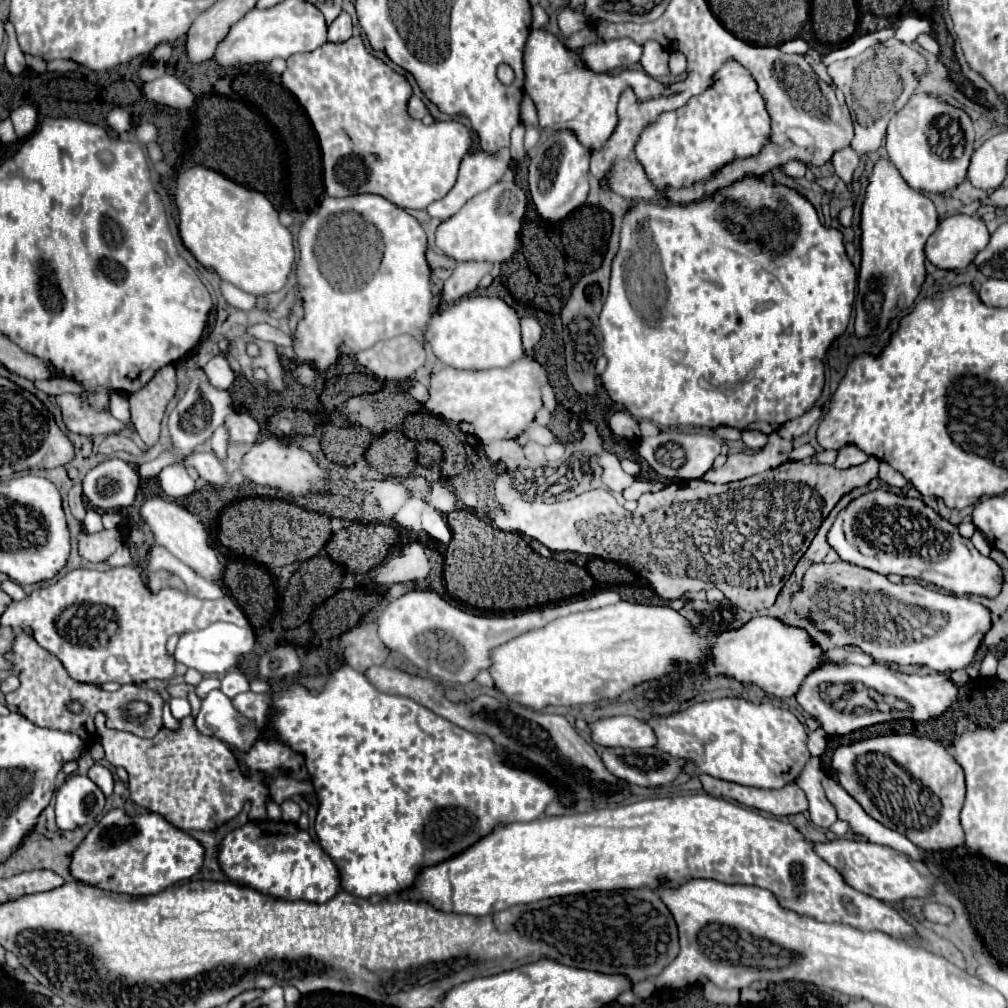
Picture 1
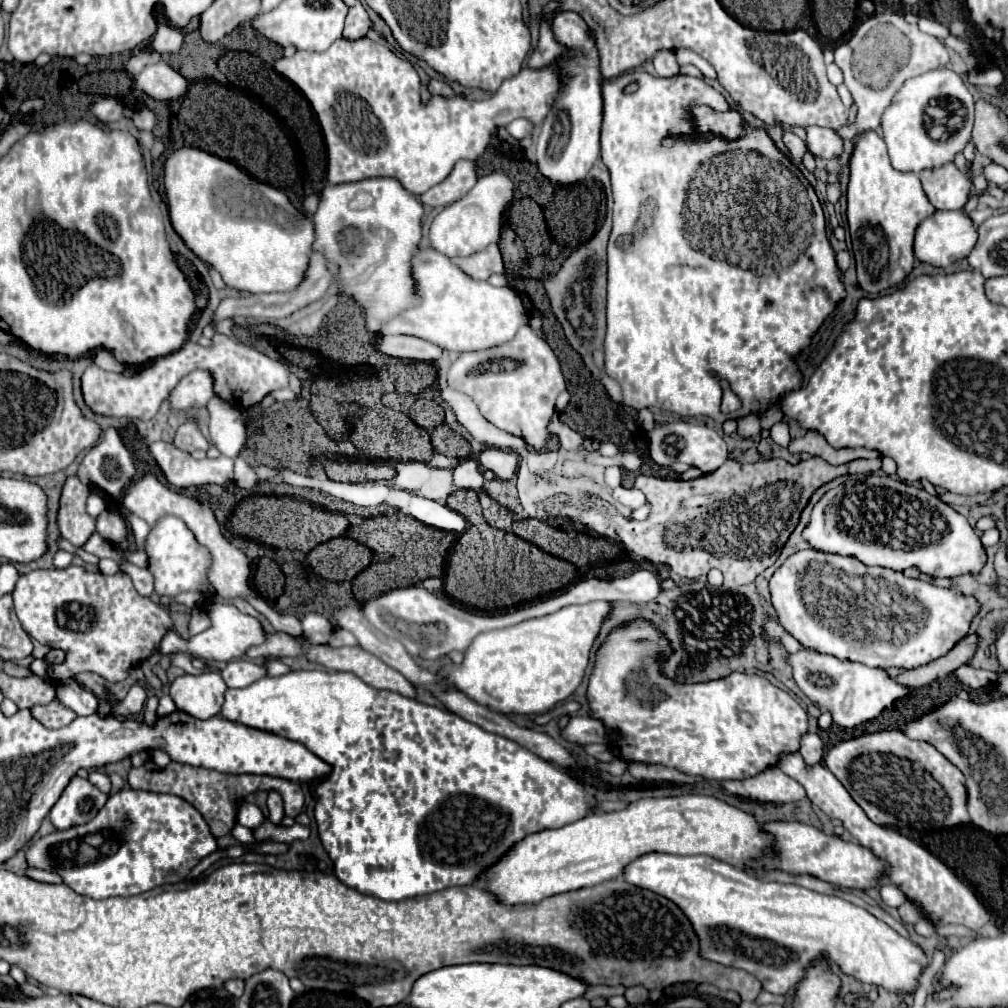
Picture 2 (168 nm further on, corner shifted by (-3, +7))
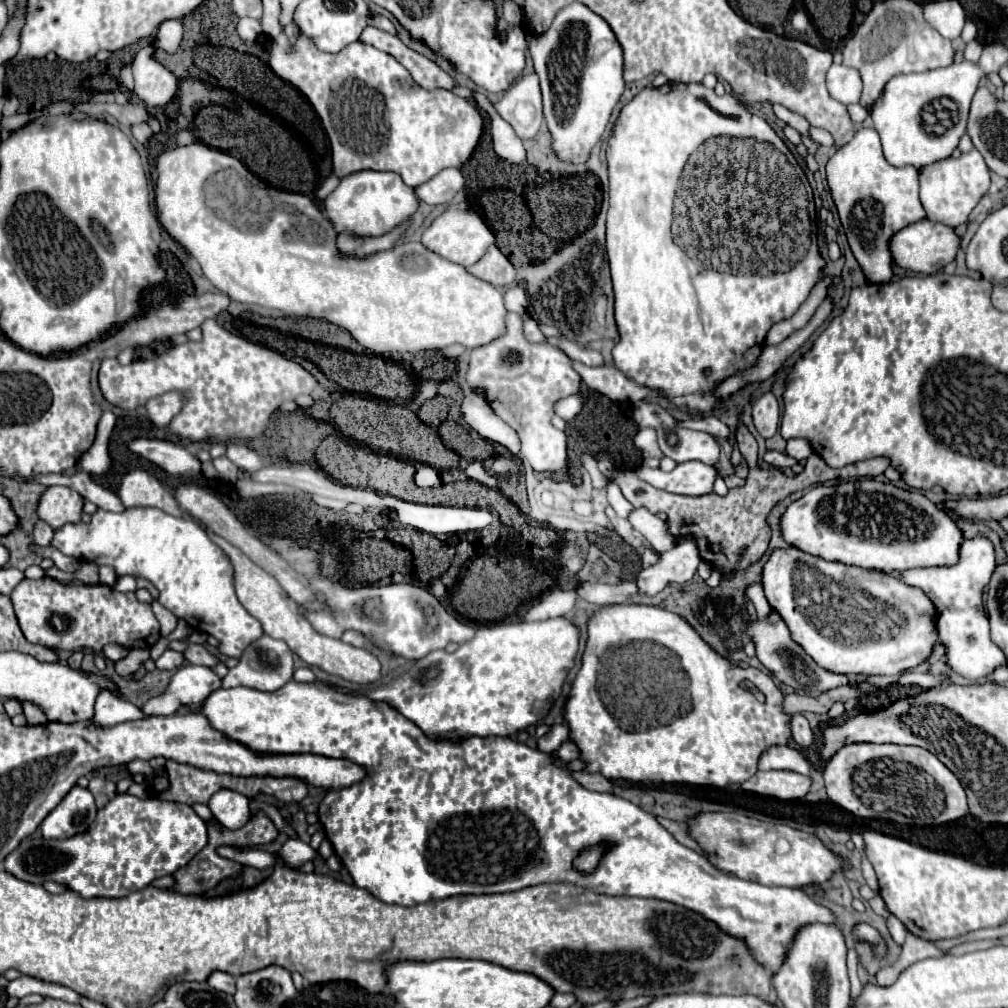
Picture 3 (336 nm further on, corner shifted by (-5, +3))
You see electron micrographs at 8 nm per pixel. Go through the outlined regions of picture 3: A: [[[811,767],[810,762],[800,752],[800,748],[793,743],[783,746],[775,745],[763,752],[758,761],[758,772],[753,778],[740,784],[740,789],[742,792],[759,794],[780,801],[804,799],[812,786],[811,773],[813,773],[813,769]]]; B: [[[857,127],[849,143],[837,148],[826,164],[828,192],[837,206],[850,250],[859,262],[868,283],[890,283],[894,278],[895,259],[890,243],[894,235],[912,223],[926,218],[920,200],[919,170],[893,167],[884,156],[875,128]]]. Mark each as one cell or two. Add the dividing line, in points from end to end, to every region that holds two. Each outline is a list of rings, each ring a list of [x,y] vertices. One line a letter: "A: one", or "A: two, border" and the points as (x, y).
A: two, border (758, 770), (790, 770), (810, 778)
B: one

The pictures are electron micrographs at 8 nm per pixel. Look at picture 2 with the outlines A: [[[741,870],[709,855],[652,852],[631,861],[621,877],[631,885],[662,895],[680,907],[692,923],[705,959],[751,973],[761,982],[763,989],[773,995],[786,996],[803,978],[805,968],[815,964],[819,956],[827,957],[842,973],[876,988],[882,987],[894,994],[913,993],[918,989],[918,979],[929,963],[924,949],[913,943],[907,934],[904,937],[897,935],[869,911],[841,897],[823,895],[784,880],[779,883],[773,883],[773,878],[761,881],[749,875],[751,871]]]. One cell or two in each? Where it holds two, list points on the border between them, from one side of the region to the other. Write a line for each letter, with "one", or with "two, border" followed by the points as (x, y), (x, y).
A: one

